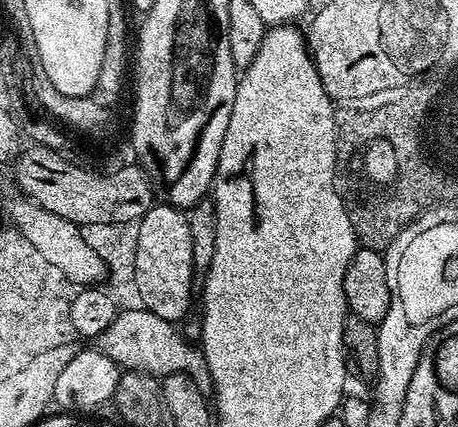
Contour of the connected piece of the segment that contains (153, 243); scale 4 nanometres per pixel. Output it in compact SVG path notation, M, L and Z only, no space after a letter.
M166 201L156 202L147 210L142 219L138 220L135 237L135 278L133 288L139 294L138 302L146 310L157 313L165 321L178 324L179 319L187 315L191 307L191 282L195 279L197 268L193 259L193 242L190 237L190 221L186 210L173 207Z

